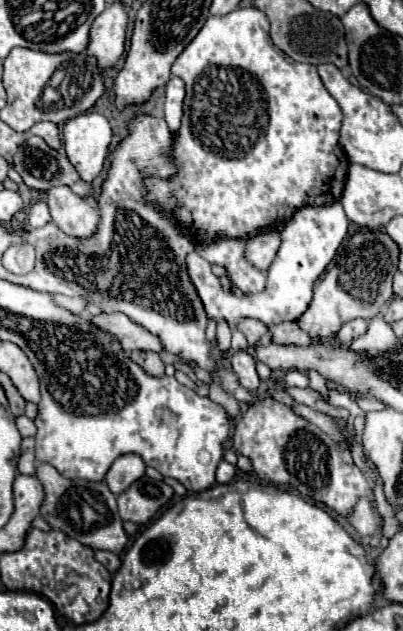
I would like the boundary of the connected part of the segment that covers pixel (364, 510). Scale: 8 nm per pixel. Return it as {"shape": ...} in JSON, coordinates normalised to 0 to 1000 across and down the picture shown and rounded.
{"shape":[[[898,789],[888,799],[883,799],[883,808],[868,821],[878,840],[893,846],[893,849],[923,849],[943,830],[948,830],[948,821],[938,818],[938,811],[923,805],[918,792]]]}

